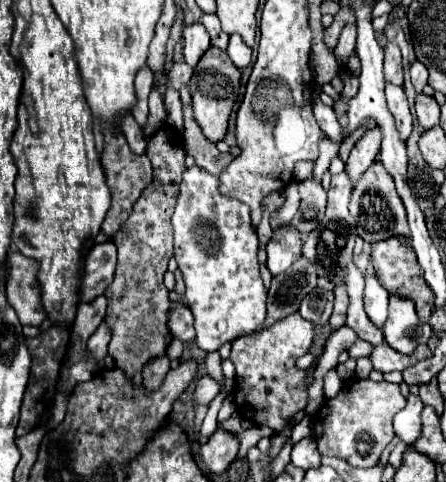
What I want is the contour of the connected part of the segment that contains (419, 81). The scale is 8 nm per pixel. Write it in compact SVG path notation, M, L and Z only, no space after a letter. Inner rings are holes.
M416 60L416 62L410 66L410 76L412 76L412 84L414 84L416 92L422 92L422 88L426 86L426 80L428 80L428 70L426 70L426 66Z

